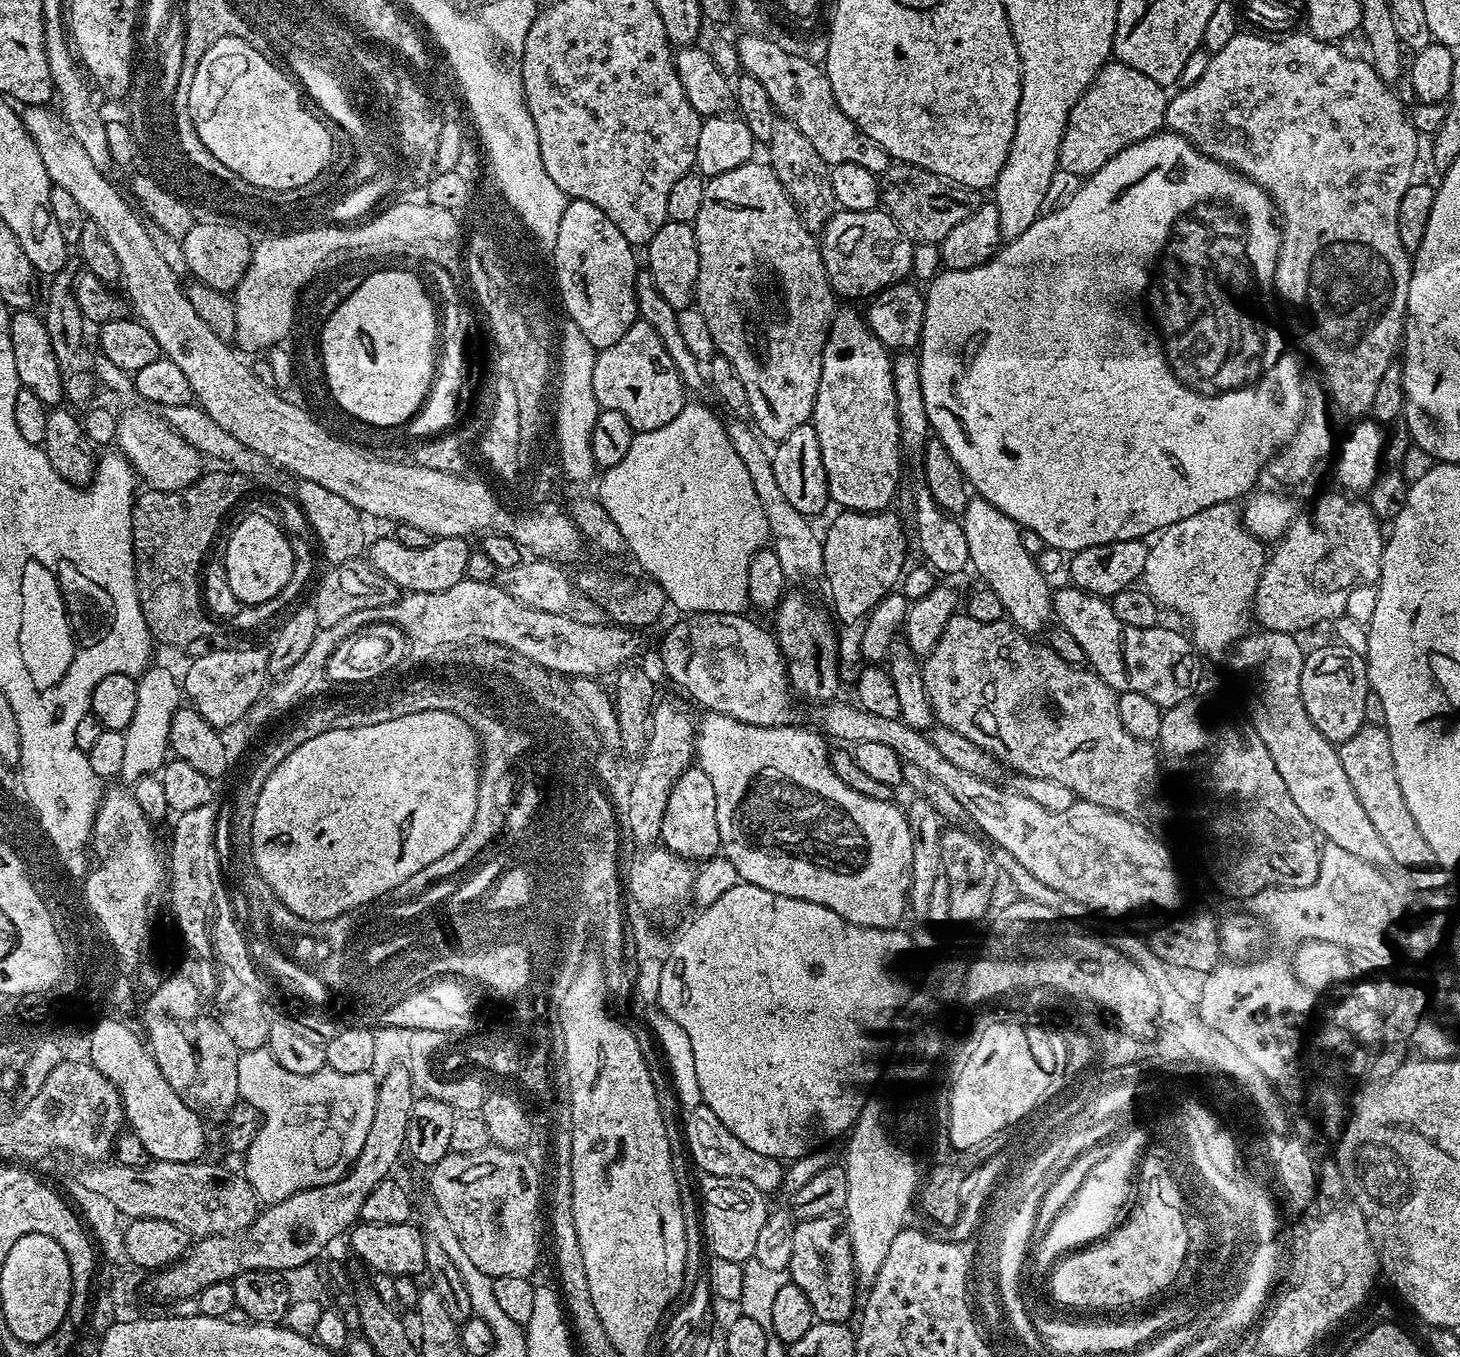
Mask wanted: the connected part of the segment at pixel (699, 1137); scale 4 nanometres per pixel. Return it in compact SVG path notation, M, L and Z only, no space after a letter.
M697 1102L687 1109L688 1117L684 1120L684 1140L688 1143L687 1155L691 1163L696 1164L704 1172L709 1172L712 1178L724 1180L742 1180L746 1184L753 1184L758 1190L766 1194L781 1191L784 1183L785 1165L777 1157L758 1154L758 1150L750 1150L746 1142L738 1142L722 1122L710 1118L710 1113L702 1102Z

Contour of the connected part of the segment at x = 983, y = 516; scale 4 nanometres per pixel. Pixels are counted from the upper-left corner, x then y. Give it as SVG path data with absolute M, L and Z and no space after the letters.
M973 495L959 521L966 534L966 546L970 546L968 558L971 567L973 569L976 567L976 572L984 579L981 581L986 587L994 590L998 598L1002 598L1007 619L1021 632L1043 633L1049 627L1048 619L1051 621L1054 616L1052 611L1054 588L1053 585L1048 585L1047 578L1040 573L1040 568L1036 565L1039 564L1037 557L1029 554L1026 546L1022 546L1020 525L1006 514L1002 514L998 506L986 502L977 495Z

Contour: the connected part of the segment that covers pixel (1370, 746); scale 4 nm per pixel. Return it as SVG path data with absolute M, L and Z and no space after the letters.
M1365 722L1346 743L1339 745L1340 761L1342 770L1346 770L1346 778L1350 778L1350 786L1362 802L1362 810L1366 810L1366 815L1370 817L1370 823L1374 825L1374 830L1378 830L1378 835L1382 837L1382 842L1386 842L1392 855L1392 864L1398 866L1401 864L1404 868L1424 868L1427 864L1433 863L1430 842L1422 838L1422 830L1418 830L1418 822L1414 814L1410 814L1410 806L1402 798L1402 786L1398 786L1398 774L1396 773L1396 763L1394 762L1394 750L1390 750L1390 738L1387 728L1379 724L1370 724Z

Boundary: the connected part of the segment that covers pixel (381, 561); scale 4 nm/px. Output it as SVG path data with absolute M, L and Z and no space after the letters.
M442 536L433 539L430 546L422 546L421 548L402 546L402 542L398 542L395 538L388 538L388 540L376 540L373 544L371 541L370 552L371 548L370 563L372 567L377 568L386 578L390 578L390 582L394 582L396 587L404 592L450 590L450 586L454 586L454 582L466 577L466 558L470 551L470 544L463 536Z

